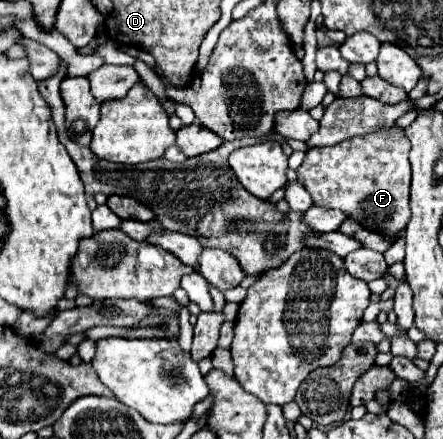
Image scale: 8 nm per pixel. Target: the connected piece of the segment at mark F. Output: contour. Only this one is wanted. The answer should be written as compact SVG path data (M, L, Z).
M381 128L373 134L357 136L353 140L335 144L335 146L321 146L311 148L297 170L307 192L313 196L315 206L323 208L339 208L343 210L351 220L359 222L365 228L397 236L405 230L405 224L409 222L409 182L411 182L411 168L409 168L409 140L405 138L403 130L393 128Z

